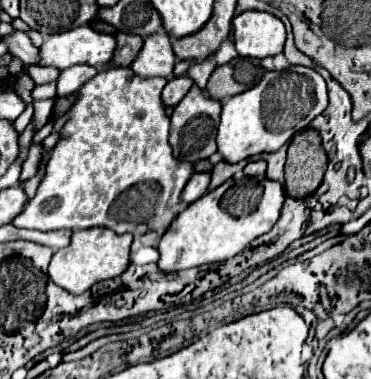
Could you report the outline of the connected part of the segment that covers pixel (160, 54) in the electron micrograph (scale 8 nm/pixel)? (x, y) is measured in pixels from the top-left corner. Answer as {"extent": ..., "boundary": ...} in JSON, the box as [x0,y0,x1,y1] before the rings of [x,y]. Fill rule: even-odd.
{"extent":[131,32,177,78],"boundary":[[[155,32],[143,40],[143,46],[131,64],[131,70],[139,76],[171,78],[175,62],[177,62],[177,58],[171,50],[169,36]]]}

